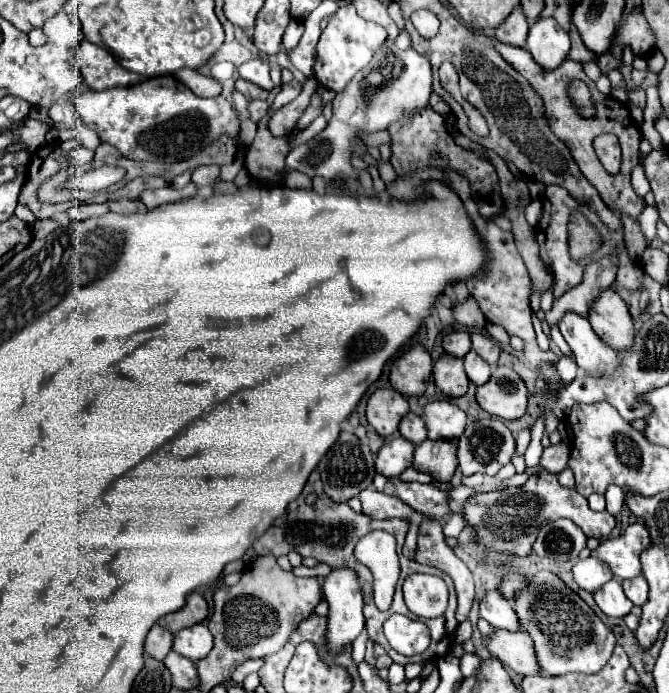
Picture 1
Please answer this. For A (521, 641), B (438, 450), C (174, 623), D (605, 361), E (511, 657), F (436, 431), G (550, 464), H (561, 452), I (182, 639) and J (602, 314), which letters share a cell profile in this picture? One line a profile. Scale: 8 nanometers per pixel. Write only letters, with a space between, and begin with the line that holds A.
A E
B
C
D
F
G H
I
J

